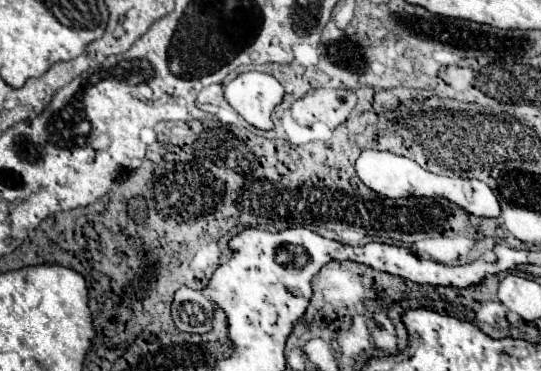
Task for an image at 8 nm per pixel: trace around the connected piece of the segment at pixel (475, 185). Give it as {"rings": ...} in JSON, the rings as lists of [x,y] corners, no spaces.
{"rings":[[[364,149],[360,153],[360,157],[356,159],[356,173],[366,187],[370,187],[372,191],[376,191],[380,195],[392,197],[392,199],[398,199],[398,197],[446,197],[448,201],[460,205],[462,209],[466,209],[468,213],[478,215],[478,217],[498,217],[500,215],[500,203],[486,183],[482,183],[478,179],[466,179],[466,177],[436,175],[436,173],[422,169],[416,161],[402,157],[402,155],[394,155],[390,151]]]}

